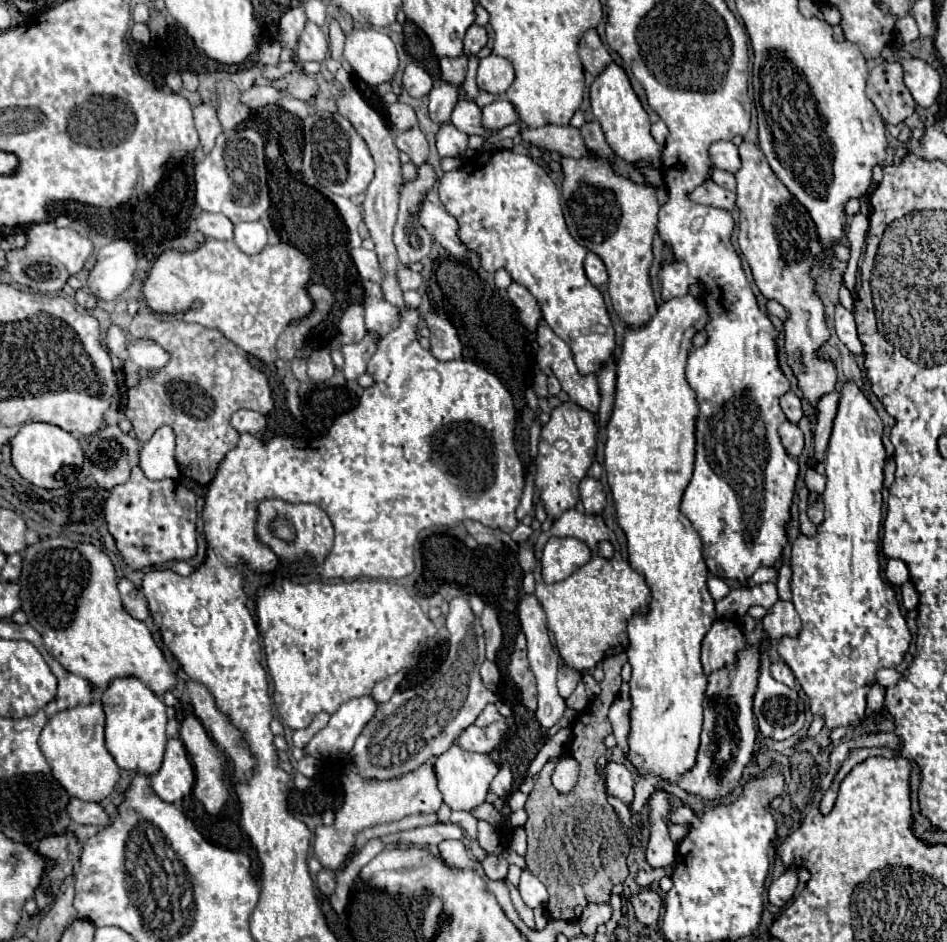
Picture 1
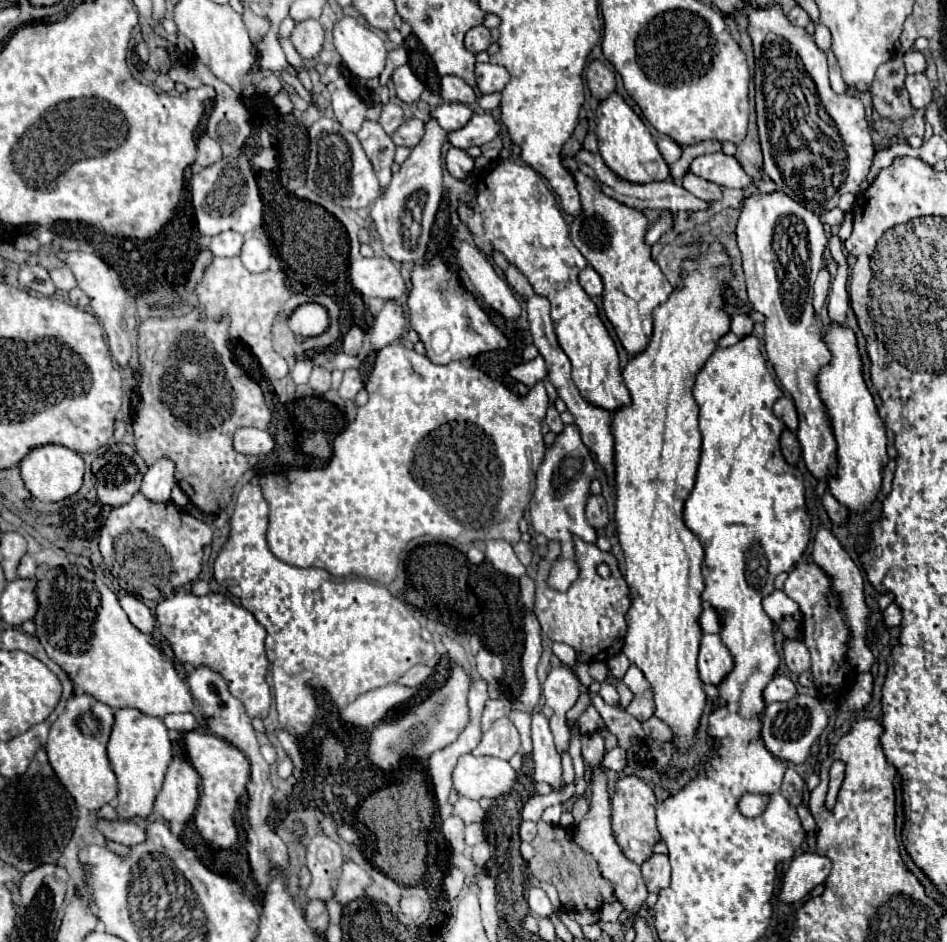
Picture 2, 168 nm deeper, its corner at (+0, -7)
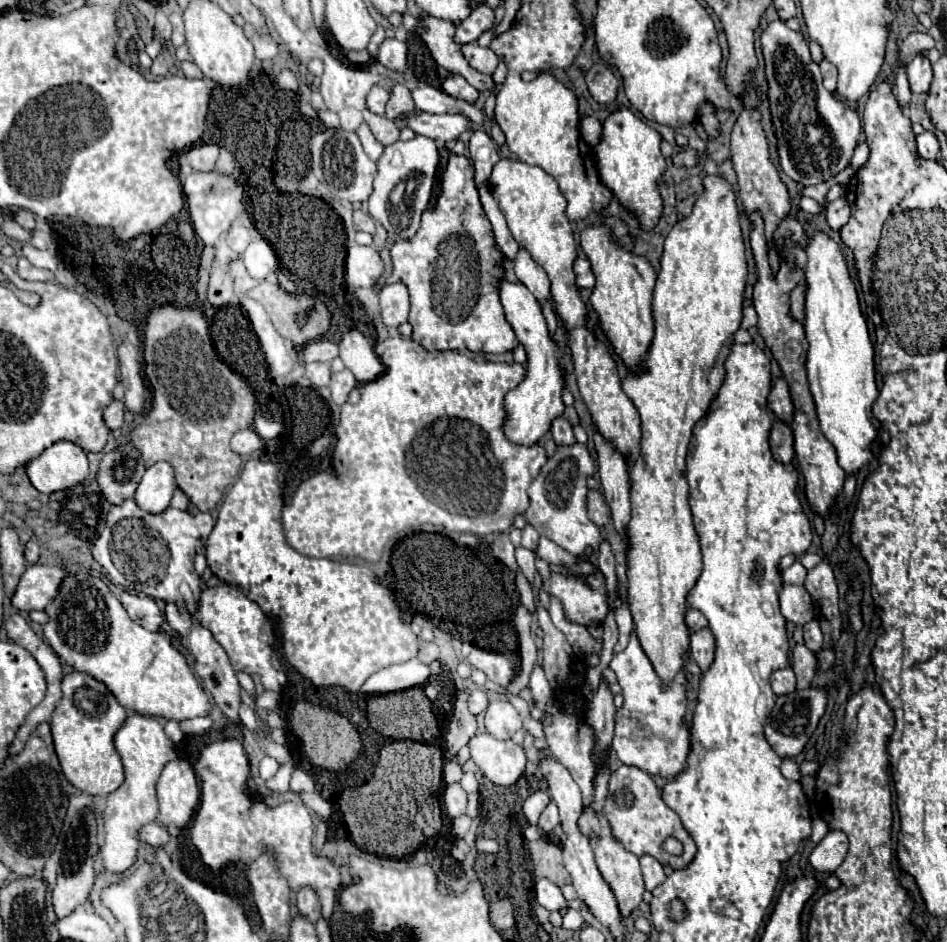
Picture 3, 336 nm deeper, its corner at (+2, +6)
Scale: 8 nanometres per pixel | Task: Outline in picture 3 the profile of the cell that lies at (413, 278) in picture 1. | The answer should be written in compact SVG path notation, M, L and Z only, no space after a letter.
M353 244L345 260L345 282L351 288L371 288L383 274L379 252L371 246Z

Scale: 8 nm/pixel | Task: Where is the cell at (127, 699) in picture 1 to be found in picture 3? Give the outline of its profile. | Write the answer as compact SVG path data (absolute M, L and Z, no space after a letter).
M129 714L121 730L115 734L115 748L119 756L123 758L125 766L125 782L107 796L105 810L101 812L103 820L103 846L99 850L101 866L109 874L123 874L133 866L139 852L139 830L145 824L155 822L157 818L157 796L155 796L155 784L163 770L163 766L169 760L175 760L175 746L165 736L163 726L157 718L151 716L139 716Z

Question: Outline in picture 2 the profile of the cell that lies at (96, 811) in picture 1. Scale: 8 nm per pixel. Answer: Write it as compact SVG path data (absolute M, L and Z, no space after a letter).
M99 819L97 821L97 829L111 841L117 841L121 845L137 845L141 841L145 841L145 829L139 827L133 821L107 821L107 819Z

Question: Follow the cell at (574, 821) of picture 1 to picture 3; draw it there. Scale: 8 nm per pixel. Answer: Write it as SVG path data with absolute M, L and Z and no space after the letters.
M539 840L539 842L529 842L531 850L531 860L535 864L535 876L537 878L547 878L557 886L563 886L571 882L569 874L563 872L563 856L561 848L549 840Z

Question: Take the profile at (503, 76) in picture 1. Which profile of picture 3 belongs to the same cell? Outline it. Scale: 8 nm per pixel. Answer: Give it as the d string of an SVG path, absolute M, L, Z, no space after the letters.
M471 42L471 44L463 44L461 52L463 52L465 60L469 62L469 66L475 68L477 72L493 74L493 70L497 68L499 60L497 60L497 54L491 48L483 48L477 42Z

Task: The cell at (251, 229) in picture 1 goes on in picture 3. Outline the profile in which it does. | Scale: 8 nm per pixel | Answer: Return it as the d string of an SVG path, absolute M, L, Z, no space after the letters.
M263 238L253 240L247 246L247 250L243 254L243 262L245 262L247 272L257 280L265 280L267 276L271 276L279 268L279 260L277 260L275 250Z

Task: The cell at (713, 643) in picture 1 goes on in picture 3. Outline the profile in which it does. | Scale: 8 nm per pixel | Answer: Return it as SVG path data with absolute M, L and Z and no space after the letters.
M703 628L703 630L695 632L691 636L689 650L691 650L691 658L699 664L701 672L707 672L713 662L713 656L715 656L715 638L713 638L711 630Z

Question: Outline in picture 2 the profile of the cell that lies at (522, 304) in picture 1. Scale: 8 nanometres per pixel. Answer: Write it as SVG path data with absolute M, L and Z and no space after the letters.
M509 265L507 273L505 273L505 279L507 279L509 287L511 287L521 299L527 299L527 297L533 297L533 295L535 295L535 291L533 291L533 287L529 285L529 281L527 281L515 267Z

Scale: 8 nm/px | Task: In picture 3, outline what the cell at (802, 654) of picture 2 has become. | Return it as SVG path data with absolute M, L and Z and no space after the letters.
M797 644L793 650L793 672L797 676L797 690L811 686L815 678L815 666L817 666L815 654L805 644Z

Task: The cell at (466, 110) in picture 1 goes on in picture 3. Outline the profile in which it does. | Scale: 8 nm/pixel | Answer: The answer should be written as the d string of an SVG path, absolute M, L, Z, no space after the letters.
M419 84L415 90L413 90L413 102L415 102L415 108L419 112L427 112L427 114L463 114L467 116L473 124L483 124L483 118L485 114L475 108L473 104L467 104L463 100L457 100L457 98L451 98L449 94L445 94L443 90L439 88L433 88L429 84Z

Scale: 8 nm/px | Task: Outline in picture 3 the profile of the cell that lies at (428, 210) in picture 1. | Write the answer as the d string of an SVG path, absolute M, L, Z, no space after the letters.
M501 280L499 294L501 294L501 304L505 308L505 316L511 322L519 342L527 352L527 368L525 368L527 372L523 382L505 394L503 432L509 442L515 442L519 446L533 446L541 442L541 438L551 430L551 422L557 416L563 416L565 412L565 404L561 400L561 392L565 388L563 380L565 372L559 366L563 350L549 334L539 300L523 284L511 284L509 280Z

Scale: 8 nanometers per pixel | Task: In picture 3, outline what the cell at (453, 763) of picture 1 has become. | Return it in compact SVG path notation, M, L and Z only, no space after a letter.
M479 734L469 740L469 748L483 776L497 786L511 786L525 774L525 750L513 740L497 740L489 734Z

